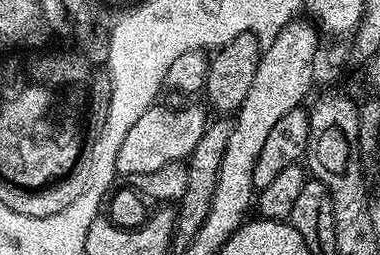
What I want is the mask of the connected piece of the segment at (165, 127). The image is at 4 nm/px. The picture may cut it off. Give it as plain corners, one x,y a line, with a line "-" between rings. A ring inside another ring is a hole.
163,103
150,106
136,124
128,130
124,143
120,143
120,151
116,151
114,168
122,175
148,175
148,171
157,171
164,163
182,161
189,158
190,153
200,143
200,135
206,133
208,124
207,110
198,105
186,105
183,109
169,109

